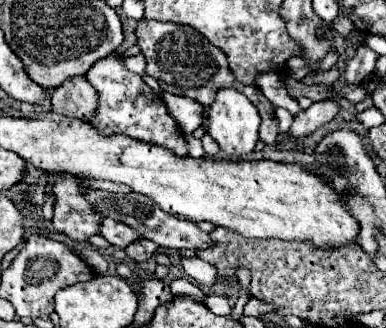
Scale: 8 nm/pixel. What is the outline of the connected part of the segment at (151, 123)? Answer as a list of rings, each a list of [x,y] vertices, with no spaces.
[[[111,54],[103,60],[97,60],[91,70],[85,74],[85,78],[95,86],[99,94],[99,110],[89,120],[93,126],[97,126],[105,134],[127,134],[135,136],[137,140],[145,140],[151,144],[159,144],[165,148],[171,148],[177,156],[187,156],[187,142],[183,138],[183,132],[175,124],[175,120],[167,114],[167,108],[159,94],[155,94],[139,74],[125,68],[125,56],[123,54]]]

